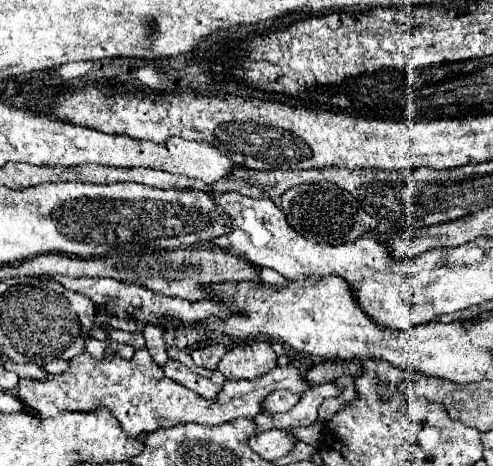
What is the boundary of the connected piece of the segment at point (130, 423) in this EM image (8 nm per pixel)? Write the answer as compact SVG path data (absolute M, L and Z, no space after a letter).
M146 349L136 351L130 361L126 361L122 357L96 361L88 351L84 351L82 355L78 355L76 359L70 361L70 369L68 371L64 371L60 375L52 375L48 381L20 379L20 383L18 383L18 399L22 401L22 405L32 407L38 417L54 417L54 415L58 415L62 411L82 411L82 413L88 413L88 411L96 411L100 407L106 407L118 419L122 431L128 437L136 437L140 433L148 433L148 431L168 429L168 427L174 427L178 423L220 425L220 423L232 421L236 417L254 419L254 415L258 415L262 411L262 399L268 393L276 391L276 389L288 389L292 393L304 393L308 389L308 383L304 381L304 377L298 373L298 369L294 365L286 365L286 367L276 367L274 371L270 371L270 373L254 379L254 381L226 381L224 387L222 387L222 393L214 401L208 401L208 399L196 395L194 391L186 389L184 385L168 379L164 375L164 371L152 361L152 357L150 357L150 353Z

